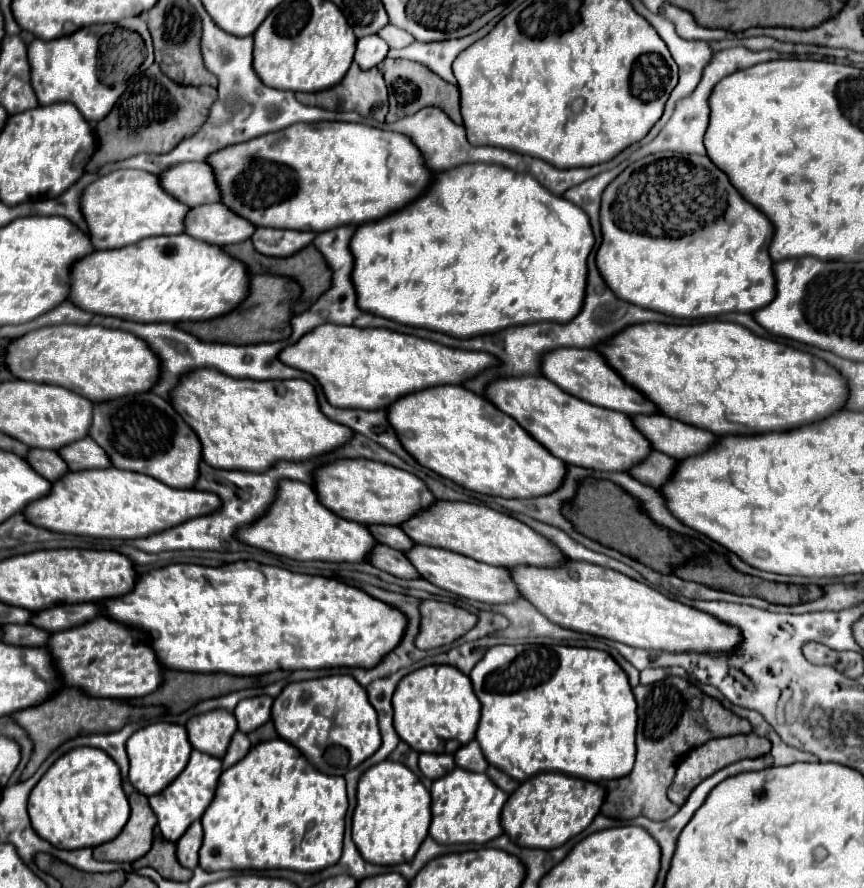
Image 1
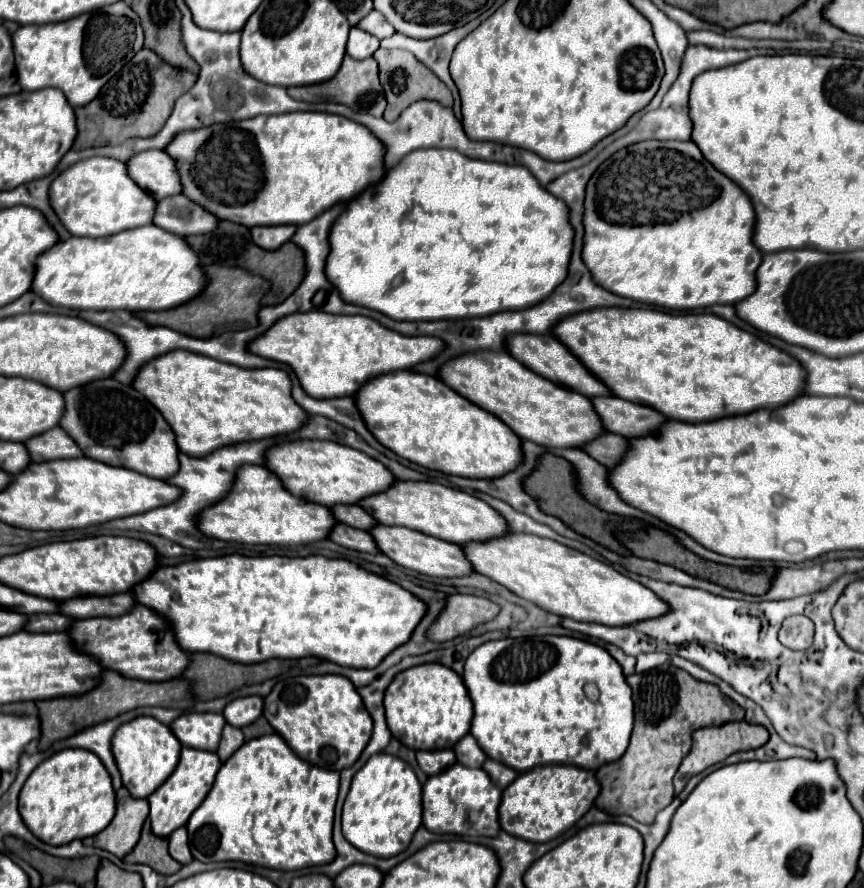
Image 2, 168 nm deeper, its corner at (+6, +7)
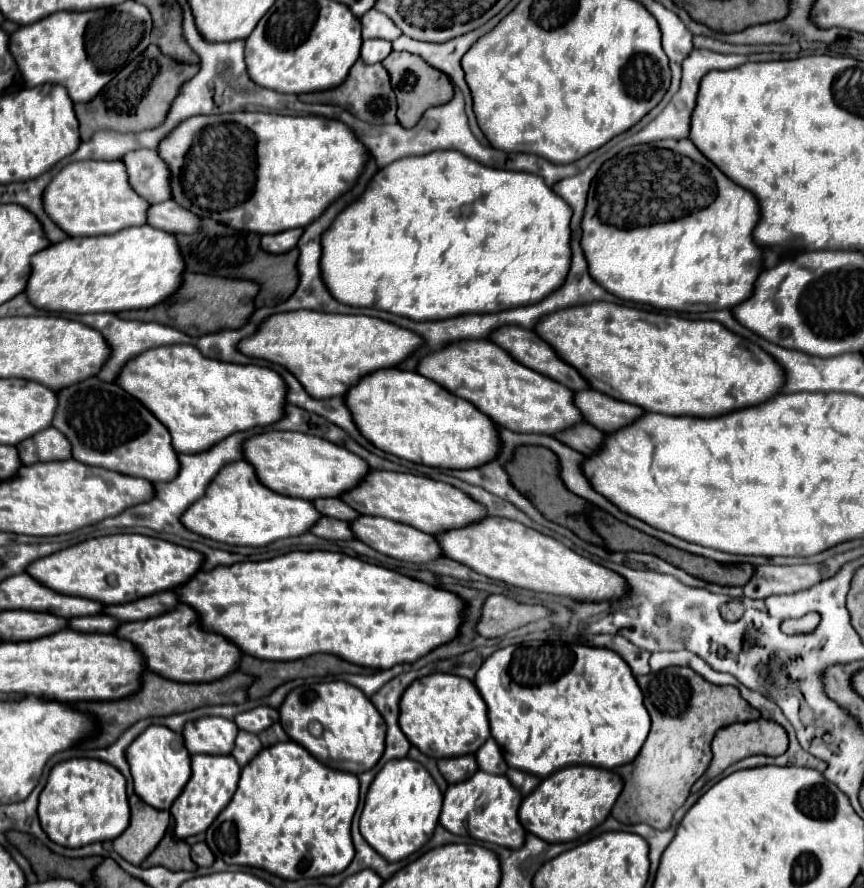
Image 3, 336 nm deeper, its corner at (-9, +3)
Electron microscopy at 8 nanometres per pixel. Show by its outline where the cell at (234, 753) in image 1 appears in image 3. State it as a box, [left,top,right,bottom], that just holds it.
[233,731,261,767]

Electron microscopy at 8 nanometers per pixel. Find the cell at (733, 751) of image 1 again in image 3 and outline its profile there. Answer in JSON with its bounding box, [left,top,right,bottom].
[691,719,787,793]

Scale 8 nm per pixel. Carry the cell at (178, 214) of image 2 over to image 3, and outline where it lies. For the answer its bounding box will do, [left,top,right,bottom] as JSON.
[149,199,203,235]

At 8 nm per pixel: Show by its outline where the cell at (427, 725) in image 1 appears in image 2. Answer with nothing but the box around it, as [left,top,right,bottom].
[384,663,472,751]

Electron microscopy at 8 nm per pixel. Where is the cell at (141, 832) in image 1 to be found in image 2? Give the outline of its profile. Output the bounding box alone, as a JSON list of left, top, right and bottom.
[94,787,150,857]

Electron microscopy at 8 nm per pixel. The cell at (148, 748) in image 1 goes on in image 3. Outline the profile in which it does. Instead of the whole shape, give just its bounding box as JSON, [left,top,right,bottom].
[127,725,191,809]

